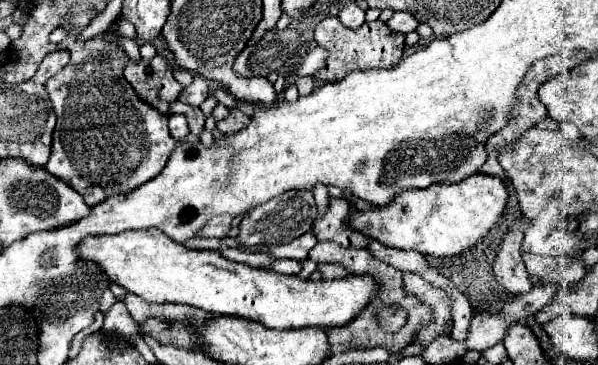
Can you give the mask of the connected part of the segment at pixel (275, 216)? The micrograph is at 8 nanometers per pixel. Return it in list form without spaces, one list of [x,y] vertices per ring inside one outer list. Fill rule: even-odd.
[[[286,191],[262,205],[258,205],[256,209],[252,209],[240,223],[240,233],[236,237],[238,245],[244,249],[252,249],[258,251],[258,247],[264,245],[284,245],[284,243],[292,243],[296,237],[304,235],[306,231],[312,229],[312,221],[316,217],[316,205],[314,205],[314,197],[308,191]]]

